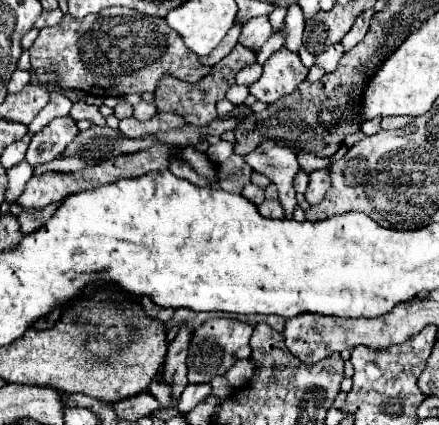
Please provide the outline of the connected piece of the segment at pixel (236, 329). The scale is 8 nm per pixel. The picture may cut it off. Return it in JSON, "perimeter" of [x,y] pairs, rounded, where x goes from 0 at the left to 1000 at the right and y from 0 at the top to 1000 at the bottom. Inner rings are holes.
{"perimeter":[[[487,748],[474,753],[465,767],[442,776],[437,809],[428,824],[428,899],[460,904],[483,899],[492,885],[510,885],[542,847],[560,847],[569,838],[569,786],[574,767],[528,753],[528,748]]]}

